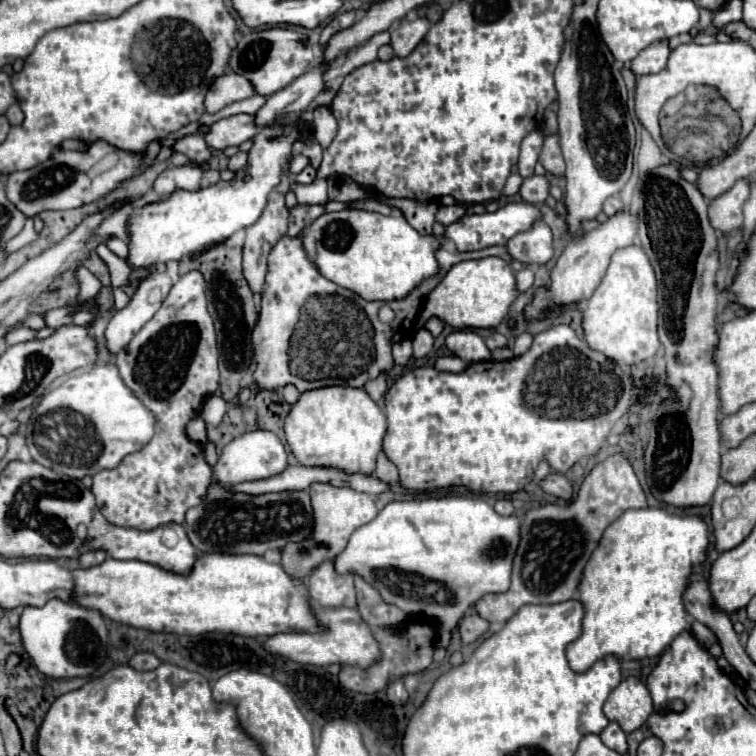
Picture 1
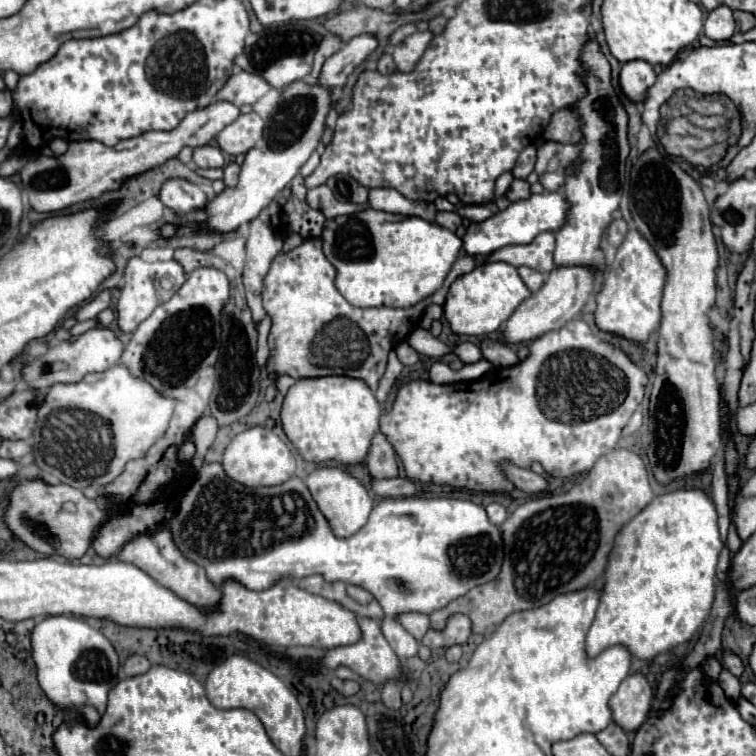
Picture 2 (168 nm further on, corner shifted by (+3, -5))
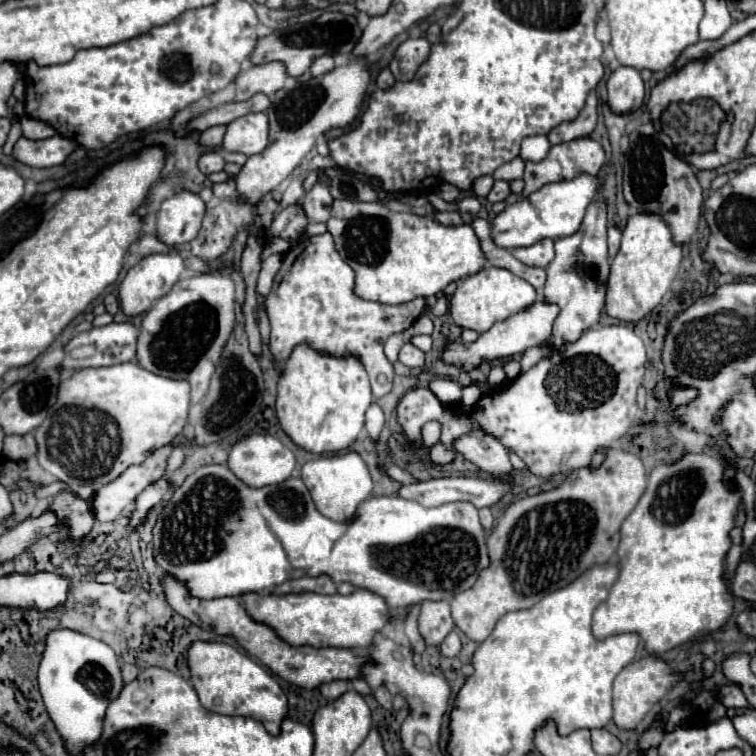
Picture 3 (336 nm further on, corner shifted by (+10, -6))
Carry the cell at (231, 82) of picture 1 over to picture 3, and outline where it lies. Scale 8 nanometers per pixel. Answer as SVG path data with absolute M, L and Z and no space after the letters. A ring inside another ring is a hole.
M268 62L260 66L252 66L246 72L240 72L236 76L236 98L238 102L252 98L254 94L276 94L284 88L284 82L288 80L286 66L282 62Z

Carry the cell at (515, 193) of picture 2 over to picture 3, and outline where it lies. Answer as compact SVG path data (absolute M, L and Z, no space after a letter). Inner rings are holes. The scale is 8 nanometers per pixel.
M496 180L494 186L492 186L492 190L490 190L490 194L486 196L486 200L488 200L490 204L494 204L494 202L500 202L500 200L506 200L508 194L510 194L510 186L508 186L508 182L504 182L504 180Z

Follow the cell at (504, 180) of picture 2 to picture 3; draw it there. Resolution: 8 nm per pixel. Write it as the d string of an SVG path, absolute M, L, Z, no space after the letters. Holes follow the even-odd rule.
M480 176L480 178L476 178L474 184L472 184L474 196L486 198L488 196L488 190L492 190L492 184L494 184L494 178L492 176Z

